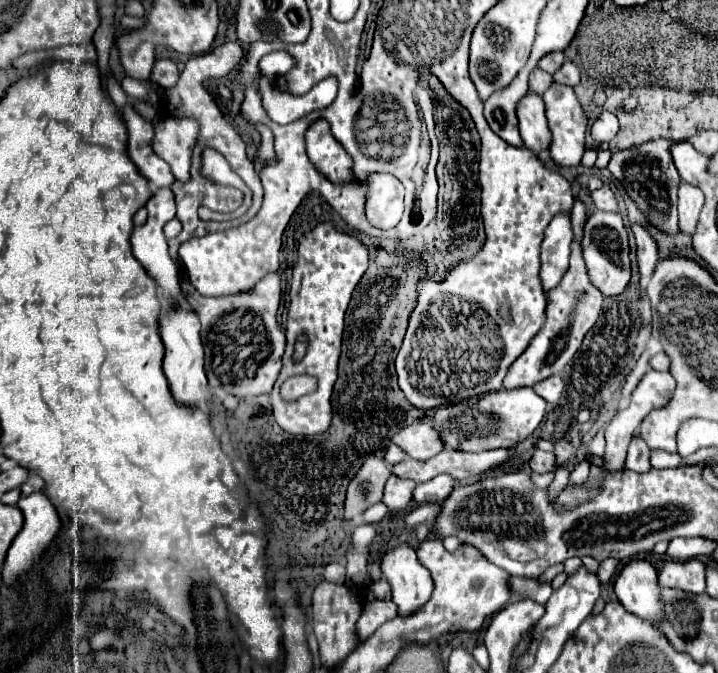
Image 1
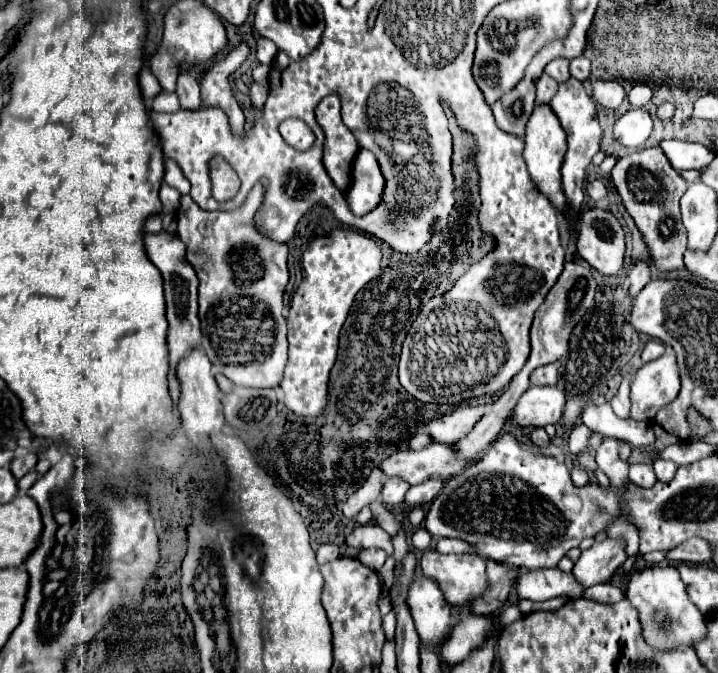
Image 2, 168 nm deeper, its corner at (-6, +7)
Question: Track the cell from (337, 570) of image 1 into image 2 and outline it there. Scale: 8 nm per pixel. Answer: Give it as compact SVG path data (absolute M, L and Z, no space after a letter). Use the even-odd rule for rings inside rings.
M332 543L320 545L318 551L316 551L316 557L318 557L318 563L324 565L324 563L330 563L336 557L340 557L340 549L338 549L338 545L332 545Z

